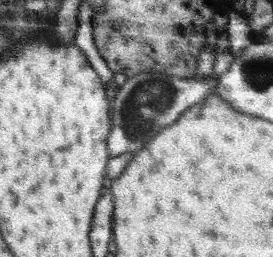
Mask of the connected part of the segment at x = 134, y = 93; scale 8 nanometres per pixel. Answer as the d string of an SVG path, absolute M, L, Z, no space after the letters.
M140 72L127 78L124 85L118 87L116 99L113 99L111 129L106 139L106 151L109 157L118 157L122 153L138 152L152 140L160 130L172 126L191 105L205 100L217 87L215 76L208 79L172 77L164 72Z

